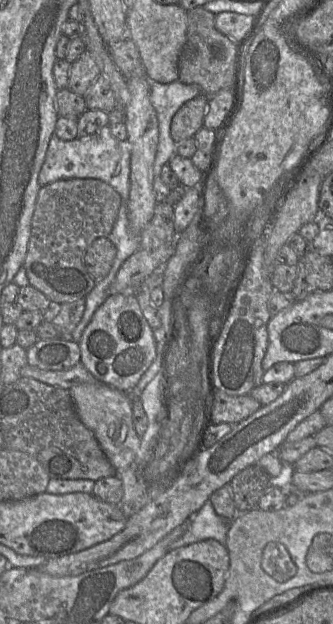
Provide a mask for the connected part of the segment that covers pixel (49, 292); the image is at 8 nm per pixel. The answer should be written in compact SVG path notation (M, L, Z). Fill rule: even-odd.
M60 179L41 186L23 265L29 284L58 304L90 293L96 280L86 270L84 254L94 240L111 233L122 202L120 194L99 179Z

